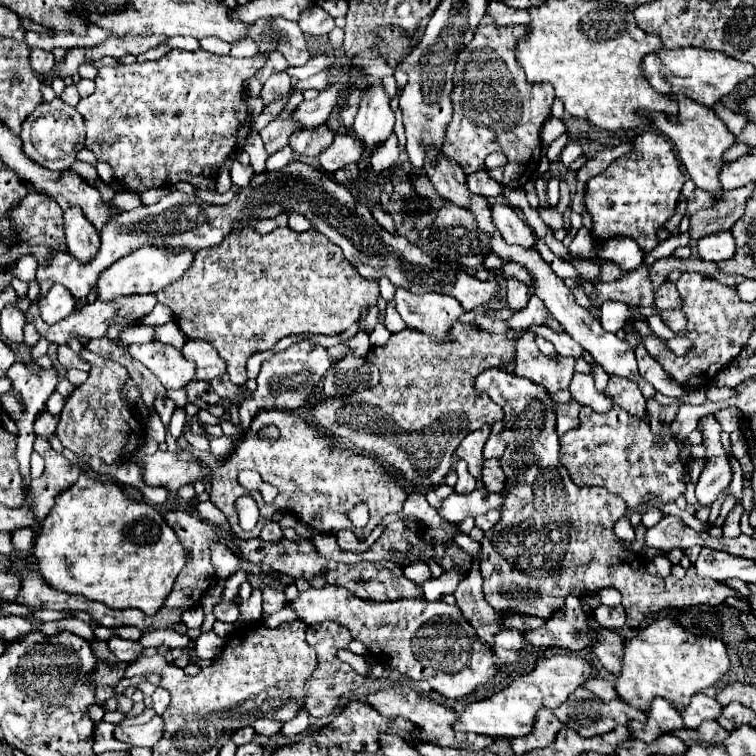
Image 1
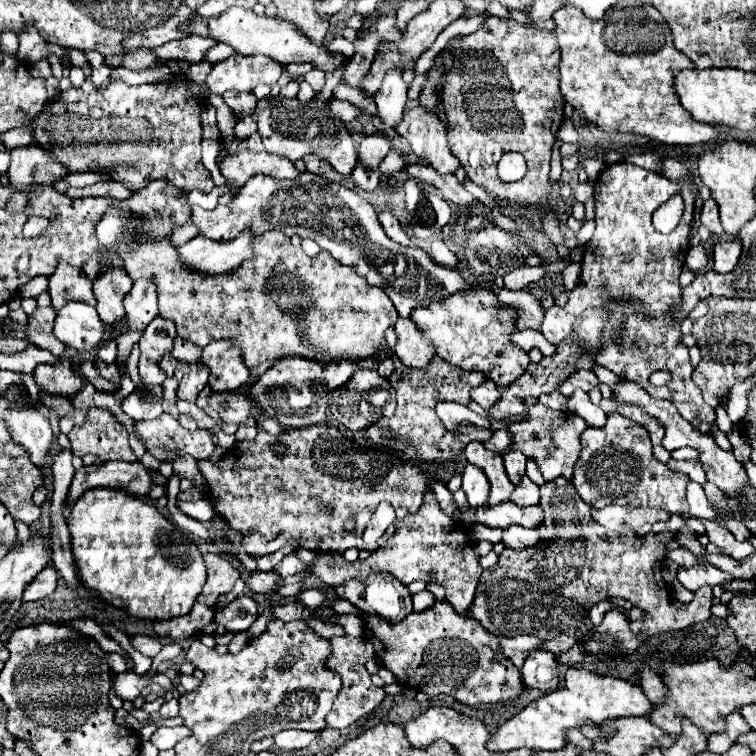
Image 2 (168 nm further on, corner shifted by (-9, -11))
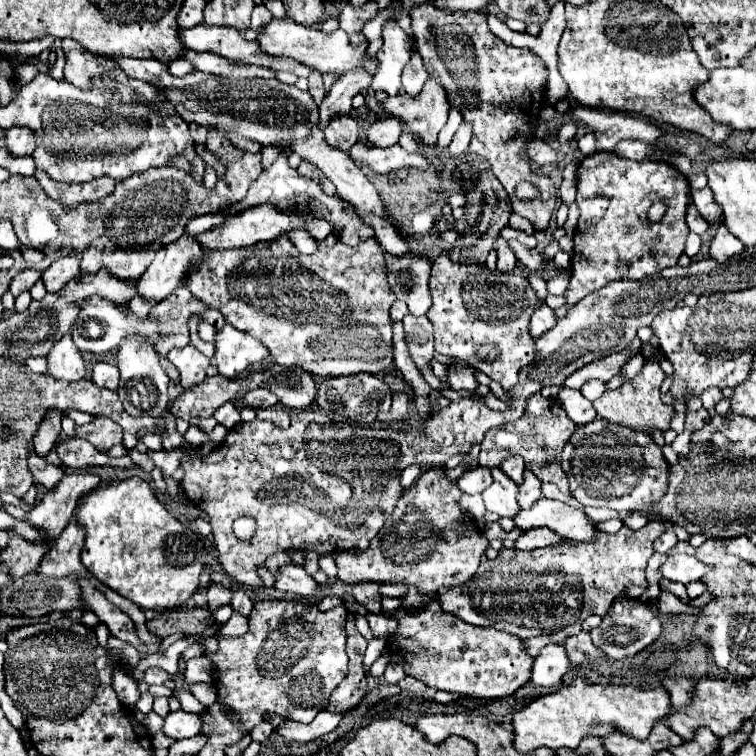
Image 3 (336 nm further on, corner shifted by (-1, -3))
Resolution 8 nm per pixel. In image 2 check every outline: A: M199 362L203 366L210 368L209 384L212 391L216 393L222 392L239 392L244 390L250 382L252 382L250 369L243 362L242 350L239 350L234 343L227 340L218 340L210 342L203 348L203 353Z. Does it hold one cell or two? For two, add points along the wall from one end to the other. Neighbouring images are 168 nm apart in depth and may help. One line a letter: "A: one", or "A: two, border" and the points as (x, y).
A: one

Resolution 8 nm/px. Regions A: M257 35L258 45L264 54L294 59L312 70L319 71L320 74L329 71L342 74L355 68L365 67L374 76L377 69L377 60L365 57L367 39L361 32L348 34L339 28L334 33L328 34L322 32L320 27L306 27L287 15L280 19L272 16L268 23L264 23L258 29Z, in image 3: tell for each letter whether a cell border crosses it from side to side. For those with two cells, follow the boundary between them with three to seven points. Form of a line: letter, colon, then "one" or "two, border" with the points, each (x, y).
A: one

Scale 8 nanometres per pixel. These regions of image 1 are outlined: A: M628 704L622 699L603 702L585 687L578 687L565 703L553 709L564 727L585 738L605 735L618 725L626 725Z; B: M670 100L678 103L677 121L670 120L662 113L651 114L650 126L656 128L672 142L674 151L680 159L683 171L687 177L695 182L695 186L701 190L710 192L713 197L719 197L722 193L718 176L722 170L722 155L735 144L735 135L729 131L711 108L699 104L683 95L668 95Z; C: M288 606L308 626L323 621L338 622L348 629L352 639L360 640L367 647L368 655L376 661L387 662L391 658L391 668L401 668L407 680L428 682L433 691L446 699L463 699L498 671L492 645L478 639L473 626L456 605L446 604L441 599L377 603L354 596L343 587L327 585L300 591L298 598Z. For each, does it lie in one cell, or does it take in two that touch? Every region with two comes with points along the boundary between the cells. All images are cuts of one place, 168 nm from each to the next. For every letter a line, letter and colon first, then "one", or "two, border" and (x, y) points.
A: one
B: one
C: one

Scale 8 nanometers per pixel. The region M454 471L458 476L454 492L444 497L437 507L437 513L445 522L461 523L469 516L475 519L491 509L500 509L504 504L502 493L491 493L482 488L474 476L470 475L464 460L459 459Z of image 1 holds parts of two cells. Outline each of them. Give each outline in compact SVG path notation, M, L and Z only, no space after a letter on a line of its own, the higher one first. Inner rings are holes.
M460 460L455 464L455 473L457 473L458 479L455 484L454 491L458 494L470 494L478 488L479 482L474 479L474 476L470 475L466 462Z
M478 485L470 494L453 492L444 497L437 507L440 518L450 524L461 523L471 516L475 519L478 515L485 514L491 509L500 509L504 504L502 493L487 492L482 485Z

